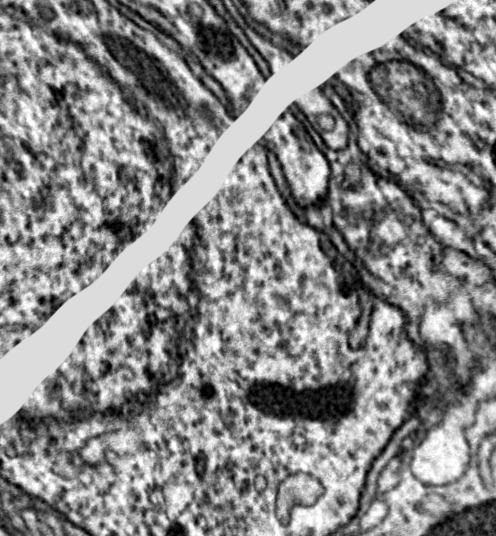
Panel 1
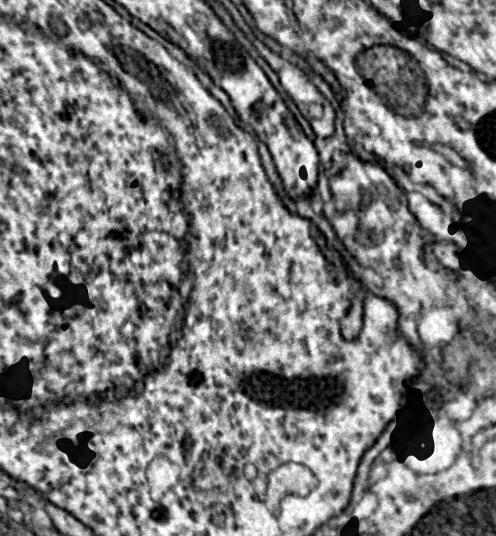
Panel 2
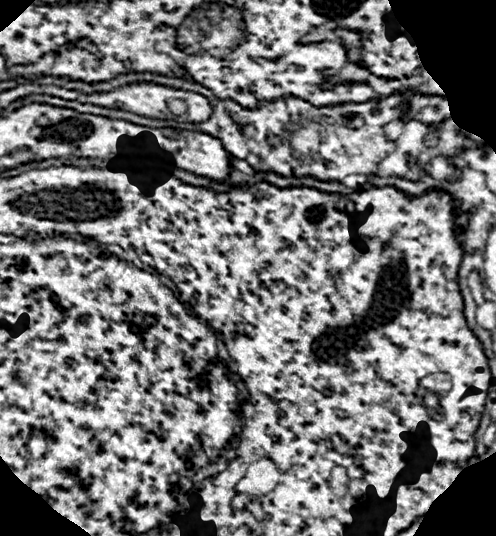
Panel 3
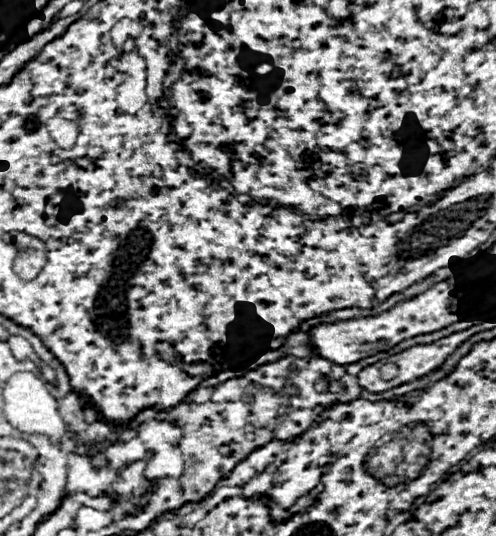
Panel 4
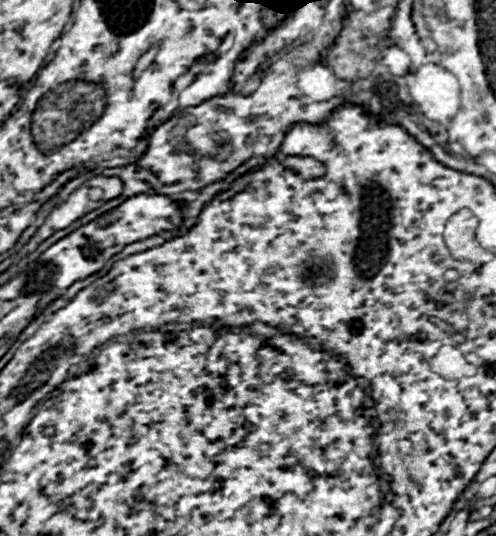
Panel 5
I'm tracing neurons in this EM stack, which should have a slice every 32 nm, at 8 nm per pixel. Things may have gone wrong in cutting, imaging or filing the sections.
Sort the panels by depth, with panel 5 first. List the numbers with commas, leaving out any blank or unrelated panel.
5, 2, 1, 4, 3

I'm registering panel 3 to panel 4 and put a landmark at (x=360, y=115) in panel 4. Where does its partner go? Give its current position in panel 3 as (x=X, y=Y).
(x=73, y=342)

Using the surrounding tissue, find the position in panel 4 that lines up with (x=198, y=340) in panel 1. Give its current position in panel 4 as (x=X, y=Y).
(x=205, y=195)

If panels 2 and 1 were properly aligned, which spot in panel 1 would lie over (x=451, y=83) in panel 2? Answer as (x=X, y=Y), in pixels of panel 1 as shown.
(x=466, y=100)

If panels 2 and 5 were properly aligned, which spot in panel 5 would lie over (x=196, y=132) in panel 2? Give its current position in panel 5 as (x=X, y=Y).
(x=110, y=314)

